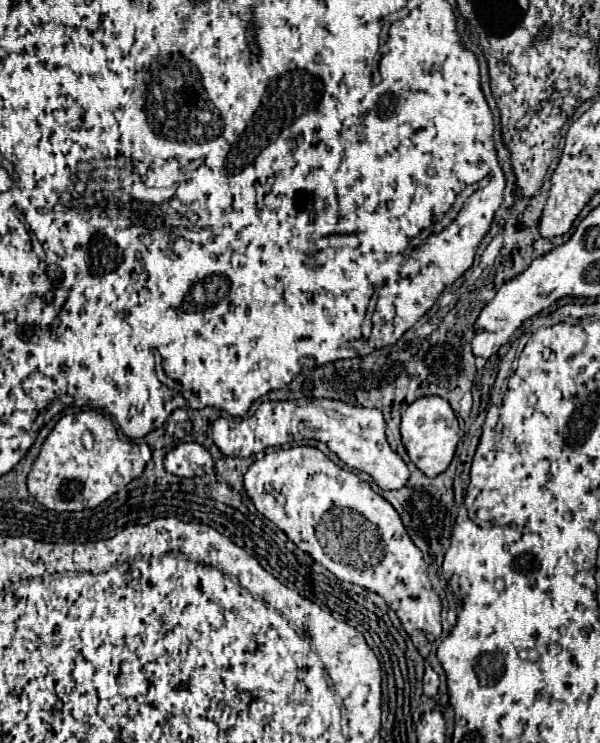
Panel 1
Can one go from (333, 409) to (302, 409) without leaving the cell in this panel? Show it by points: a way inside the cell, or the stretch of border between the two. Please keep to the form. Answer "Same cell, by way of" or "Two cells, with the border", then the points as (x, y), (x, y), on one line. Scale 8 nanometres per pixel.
Same cell, by way of (318, 407)

